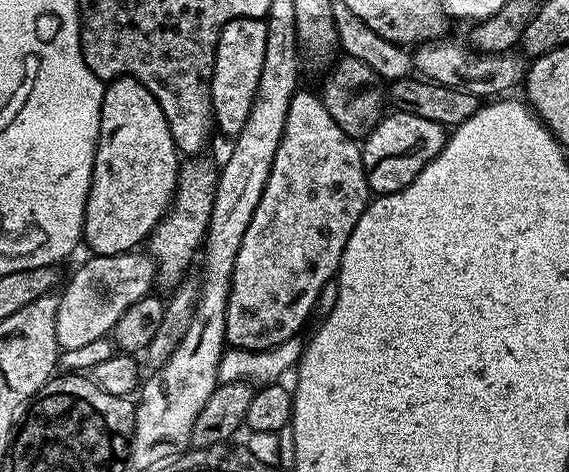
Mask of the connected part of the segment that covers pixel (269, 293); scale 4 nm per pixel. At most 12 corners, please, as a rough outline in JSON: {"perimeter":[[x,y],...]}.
{"perimeter":[[297,90],[238,246],[231,347],[299,333],[369,199],[361,145]]}

